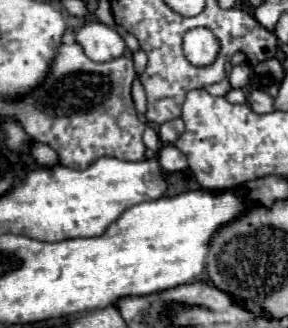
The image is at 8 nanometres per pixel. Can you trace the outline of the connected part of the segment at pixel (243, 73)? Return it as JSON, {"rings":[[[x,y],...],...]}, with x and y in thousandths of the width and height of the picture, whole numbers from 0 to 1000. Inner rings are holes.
{"rings":[[[830,195],[802,213],[802,232],[795,232],[795,250],[809,268],[851,268],[858,250],[865,250],[865,226],[872,226],[872,207],[865,195]]]}

